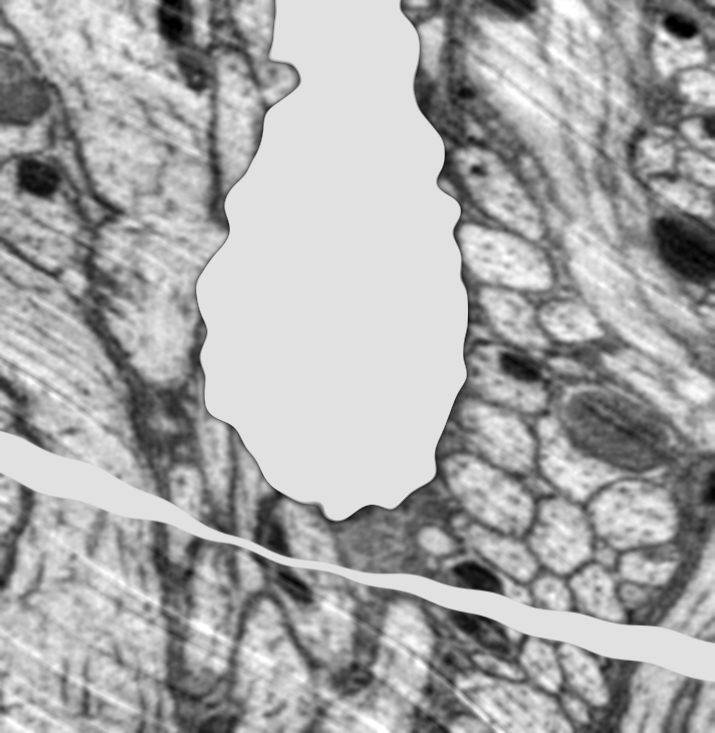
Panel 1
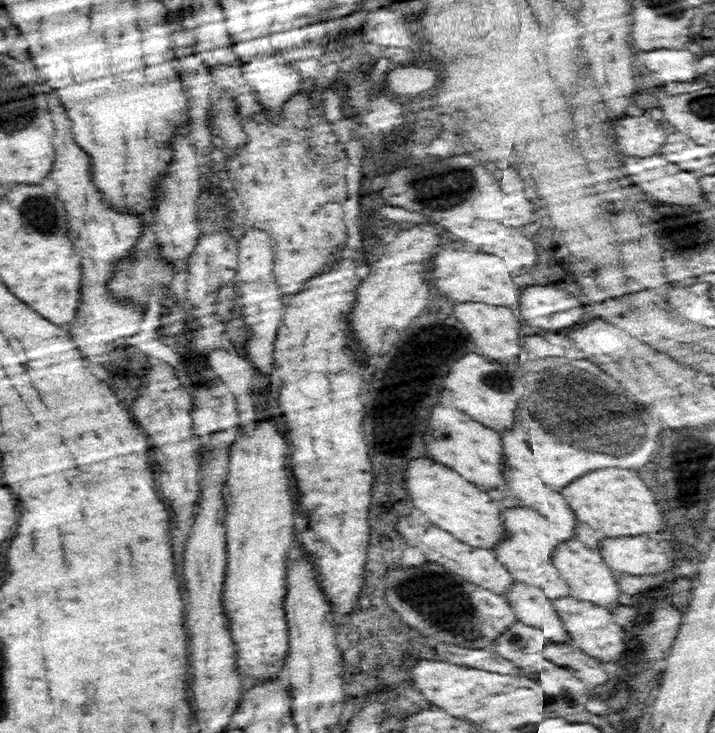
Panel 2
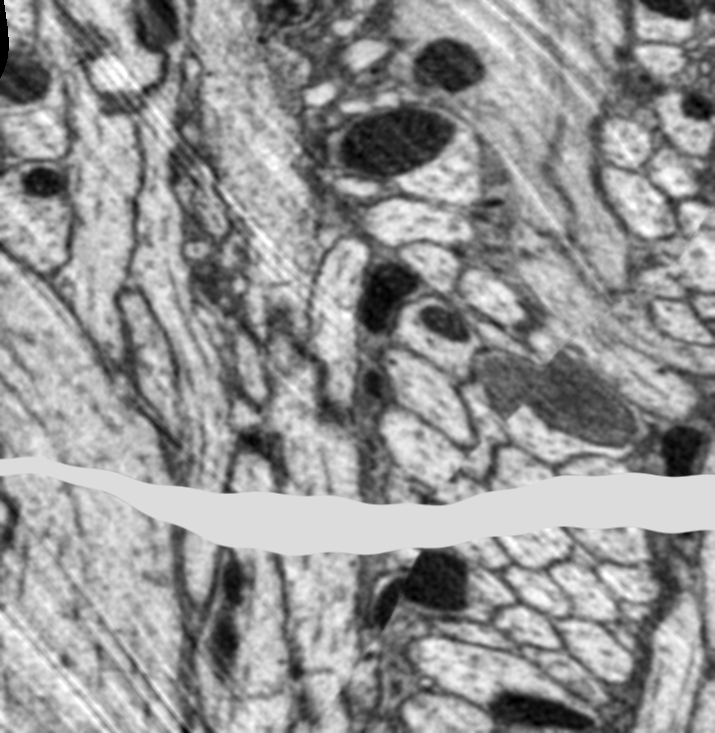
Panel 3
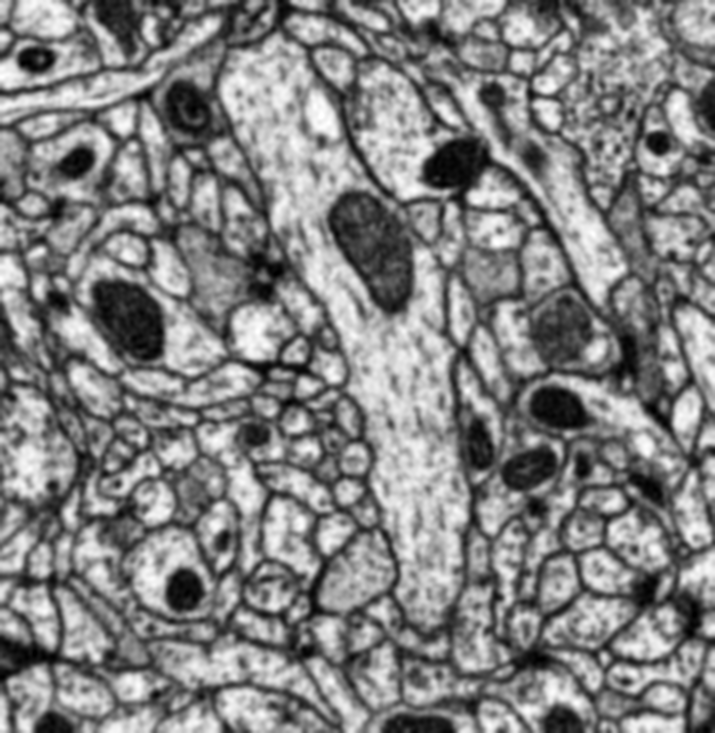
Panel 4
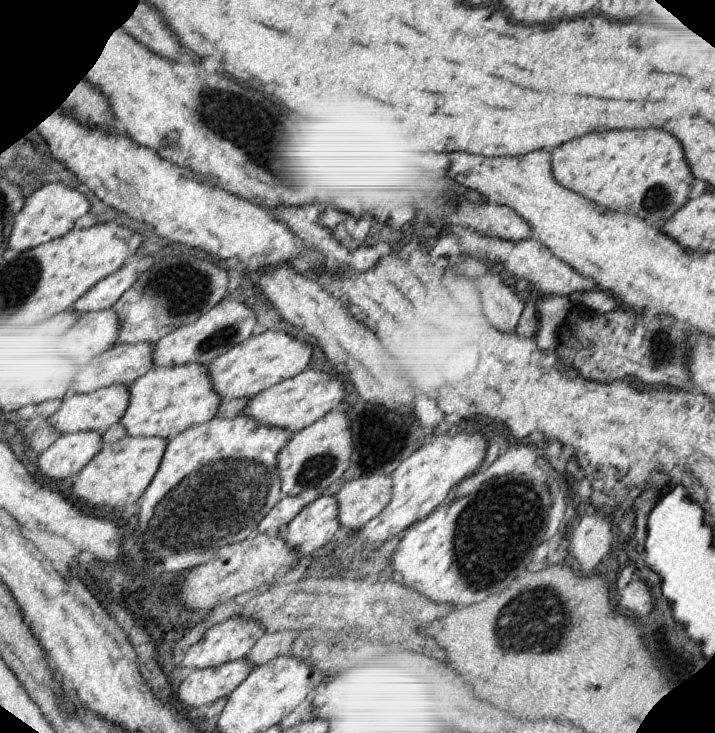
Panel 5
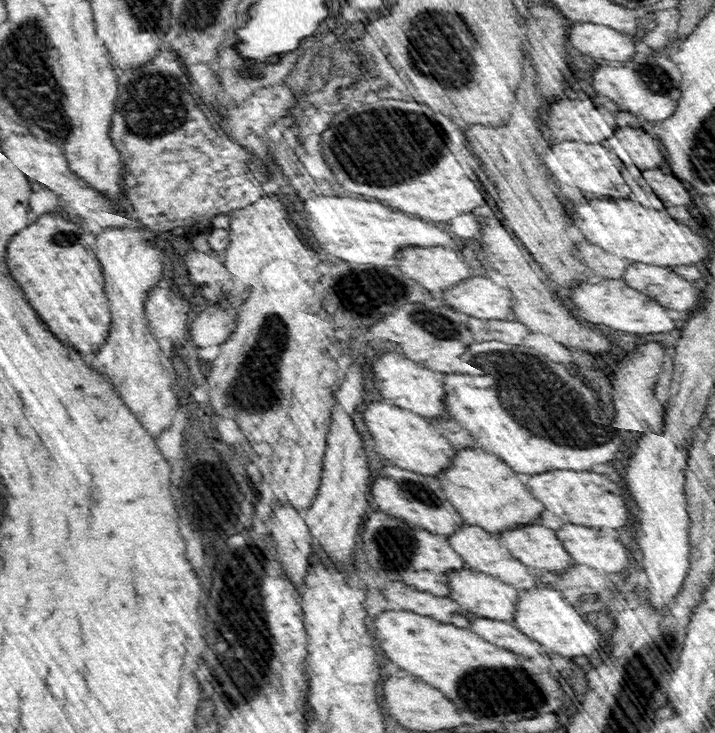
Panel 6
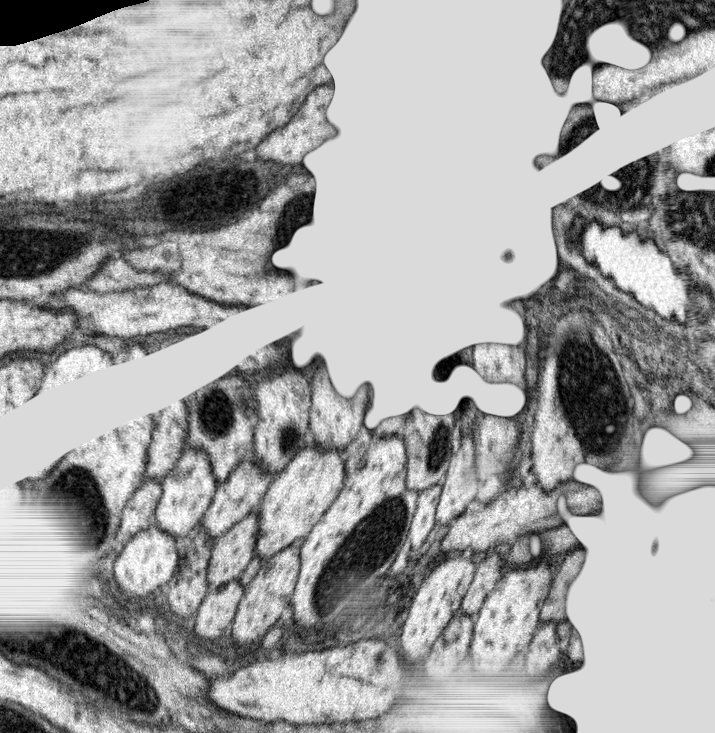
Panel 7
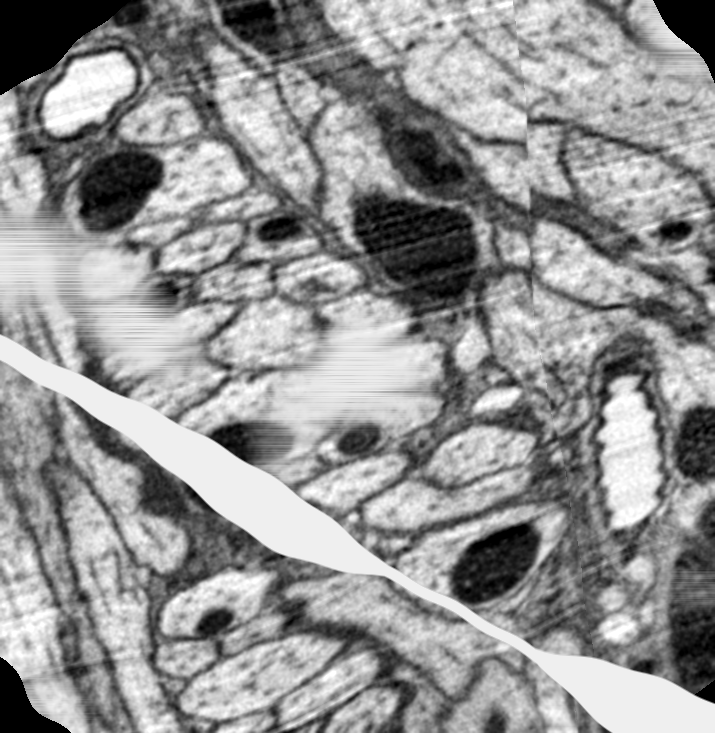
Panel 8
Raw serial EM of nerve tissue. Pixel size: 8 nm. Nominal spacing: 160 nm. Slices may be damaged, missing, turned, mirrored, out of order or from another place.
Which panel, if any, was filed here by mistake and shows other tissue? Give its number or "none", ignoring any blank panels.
4

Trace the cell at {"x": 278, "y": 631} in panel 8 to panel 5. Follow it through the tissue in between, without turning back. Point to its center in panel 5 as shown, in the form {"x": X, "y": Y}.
{"x": 266, "y": 648}

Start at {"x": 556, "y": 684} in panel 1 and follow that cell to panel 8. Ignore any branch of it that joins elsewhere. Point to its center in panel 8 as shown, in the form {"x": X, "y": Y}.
{"x": 200, "y": 248}

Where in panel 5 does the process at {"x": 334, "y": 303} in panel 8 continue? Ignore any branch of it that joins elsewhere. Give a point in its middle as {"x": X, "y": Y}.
{"x": 258, "y": 362}

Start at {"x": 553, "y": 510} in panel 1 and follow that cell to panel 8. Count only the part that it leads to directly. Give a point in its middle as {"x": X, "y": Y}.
{"x": 271, "y": 332}

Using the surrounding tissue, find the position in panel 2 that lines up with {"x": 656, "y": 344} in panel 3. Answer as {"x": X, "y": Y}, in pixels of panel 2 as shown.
{"x": 657, "y": 327}

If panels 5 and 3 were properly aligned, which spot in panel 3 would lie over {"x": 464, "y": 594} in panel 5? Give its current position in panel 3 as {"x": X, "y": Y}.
{"x": 456, "y": 126}

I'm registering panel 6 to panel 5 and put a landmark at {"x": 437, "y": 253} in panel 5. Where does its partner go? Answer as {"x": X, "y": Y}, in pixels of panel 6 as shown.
{"x": 234, "y": 374}

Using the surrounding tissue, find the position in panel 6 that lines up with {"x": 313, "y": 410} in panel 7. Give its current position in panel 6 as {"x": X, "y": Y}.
{"x": 389, "y": 453}

